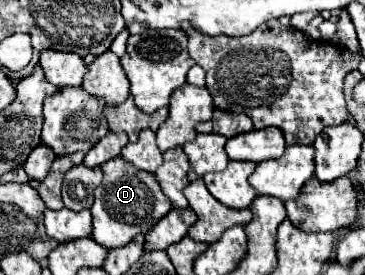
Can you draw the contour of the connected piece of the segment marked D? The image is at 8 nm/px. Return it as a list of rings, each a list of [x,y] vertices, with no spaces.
[[[115,157],[101,165],[103,181],[95,191],[95,203],[91,207],[93,213],[93,239],[111,249],[123,247],[133,239],[133,235],[145,235],[165,213],[171,209],[169,199],[159,189],[159,183],[153,173],[145,173],[143,169],[131,165],[129,161]]]

